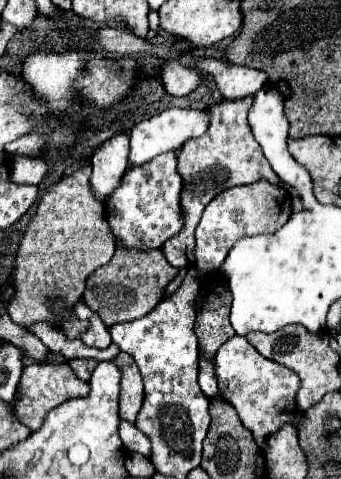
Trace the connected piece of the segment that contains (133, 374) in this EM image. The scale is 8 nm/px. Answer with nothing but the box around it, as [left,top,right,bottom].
[116,352,144,422]

